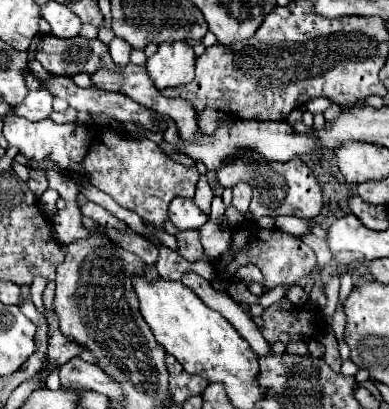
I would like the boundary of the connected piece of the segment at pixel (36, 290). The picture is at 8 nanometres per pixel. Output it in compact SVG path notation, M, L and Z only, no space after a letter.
M34 278L32 286L30 286L32 302L34 302L34 306L38 308L38 312L40 312L42 316L46 316L46 308L44 308L44 304L42 304L42 290L44 290L44 286L46 286L46 280L44 280L44 278Z

